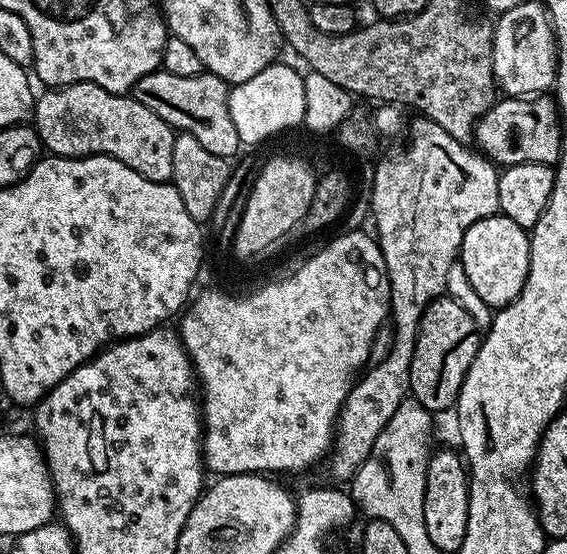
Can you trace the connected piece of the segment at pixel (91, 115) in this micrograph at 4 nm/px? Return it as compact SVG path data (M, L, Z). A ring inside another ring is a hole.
M92 82L46 88L43 93L34 101L32 124L38 129L38 137L42 139L42 147L47 153L56 156L111 156L152 182L165 184L171 179L175 129L166 124L164 118L152 114L148 106L140 106L133 95L109 92Z

